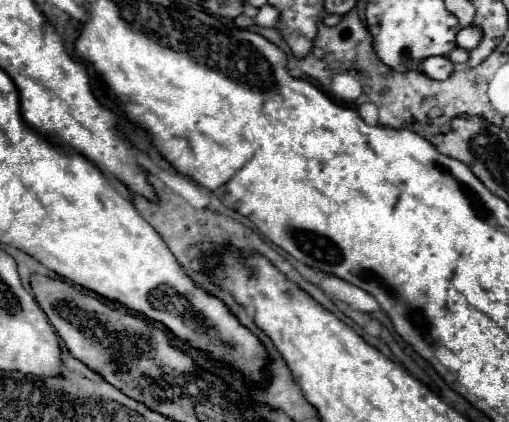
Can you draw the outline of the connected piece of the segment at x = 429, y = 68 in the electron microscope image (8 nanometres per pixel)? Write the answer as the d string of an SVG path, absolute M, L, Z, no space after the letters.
M429 57L423 61L423 73L431 79L447 79L455 71L455 65L447 57Z

